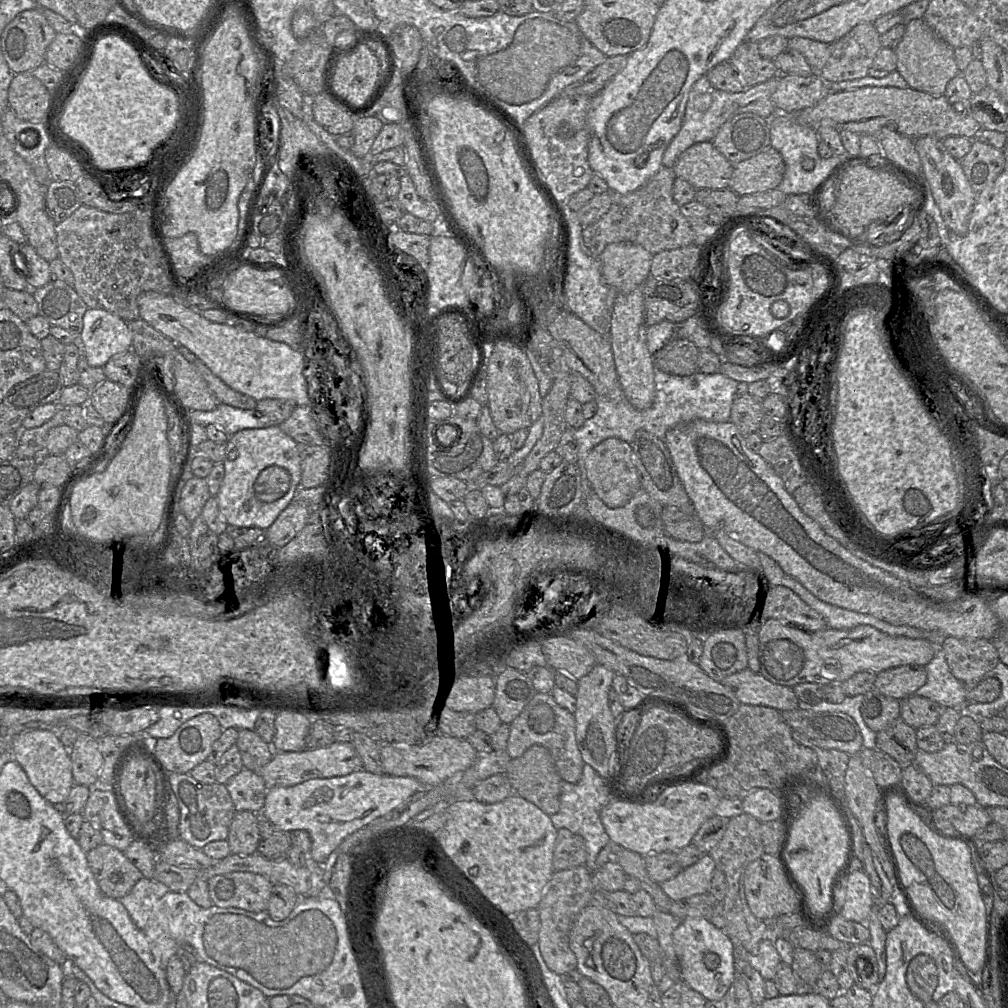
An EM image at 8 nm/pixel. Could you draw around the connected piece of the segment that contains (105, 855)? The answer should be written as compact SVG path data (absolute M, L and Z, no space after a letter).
M102 843L86 855L101 892L109 898L119 900L125 897L143 877L123 851L110 845Z

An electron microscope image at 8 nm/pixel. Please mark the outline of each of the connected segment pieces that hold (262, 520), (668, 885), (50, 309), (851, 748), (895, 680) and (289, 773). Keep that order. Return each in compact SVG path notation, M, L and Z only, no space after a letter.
M279 425L259 429L243 429L229 436L226 442L226 455L222 463L225 476L215 497L220 513L230 528L268 529L292 502L301 480L298 443L285 434Z
M704 854L696 863L682 869L675 877L659 884L661 890L672 901L709 892L715 862Z
M51 280L45 286L31 290L39 315L51 326L59 326L73 335L80 335L88 306L73 286L60 280Z
M794 709L781 712L792 730L806 735L816 746L853 756L863 748L863 739L854 720L842 712L814 712Z
M899 666L876 674L873 688L886 697L900 701L914 695L926 681L924 666Z
M336 742L315 749L297 752L275 752L272 759L258 774L263 778L267 790L274 786L289 787L314 778L331 778L348 775L361 768L361 759L350 742Z

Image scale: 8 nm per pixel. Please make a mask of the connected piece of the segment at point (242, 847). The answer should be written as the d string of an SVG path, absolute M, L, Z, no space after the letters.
M236 811L230 824L227 842L232 854L252 855L257 852L260 815L251 811Z

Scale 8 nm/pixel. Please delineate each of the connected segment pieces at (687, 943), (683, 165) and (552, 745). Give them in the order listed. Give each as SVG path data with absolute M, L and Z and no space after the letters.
M685 917L674 930L672 939L681 980L706 1001L721 999L736 977L733 944L726 932L716 928L706 917Z
M712 141L699 142L686 149L673 166L676 178L686 180L696 189L729 188L734 165L722 155Z
M536 692L520 714L509 724L506 752L511 759L520 757L529 747L539 744L547 748L561 779L572 784L581 778L584 761L575 737L575 718L556 703L550 693Z

